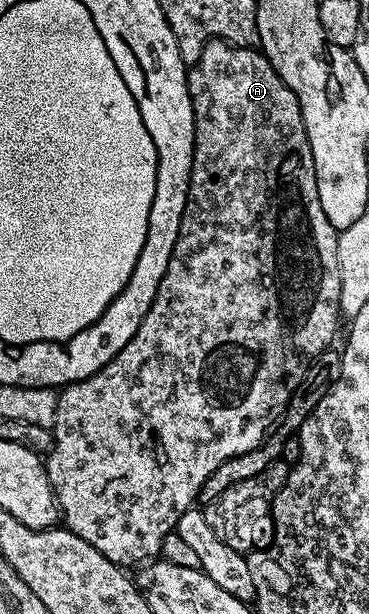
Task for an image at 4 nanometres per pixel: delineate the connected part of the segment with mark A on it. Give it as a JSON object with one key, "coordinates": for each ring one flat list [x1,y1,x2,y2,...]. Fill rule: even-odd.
{"coordinates":[[211,40,203,46,197,62,189,67,186,83,194,109,194,155,186,207,172,256,156,288,156,296,132,340,128,340,118,355,95,374,61,387,52,427,54,447,44,458,50,487,54,489,59,511,64,515,65,529,92,544,92,548,99,550,105,558,115,560,121,559,122,550,130,554,154,555,161,551,163,540,171,533,179,516,195,505,204,480,208,480,208,476,212,476,212,472,232,456,259,446,273,427,270,425,285,415,292,392,302,383,318,355,327,353,329,346,326,345,338,330,342,301,342,272,338,268,339,231,328,224,328,216,324,216,320,208,316,164,312,160,304,116,292,88,280,80,265,54,248,46,233,46,231,42,221,40]]}

